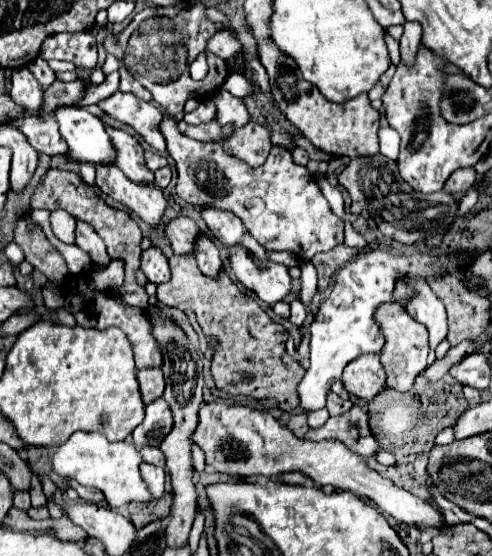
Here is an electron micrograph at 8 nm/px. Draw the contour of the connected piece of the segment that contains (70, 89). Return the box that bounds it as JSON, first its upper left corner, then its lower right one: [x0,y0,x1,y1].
[42,78,86,114]

